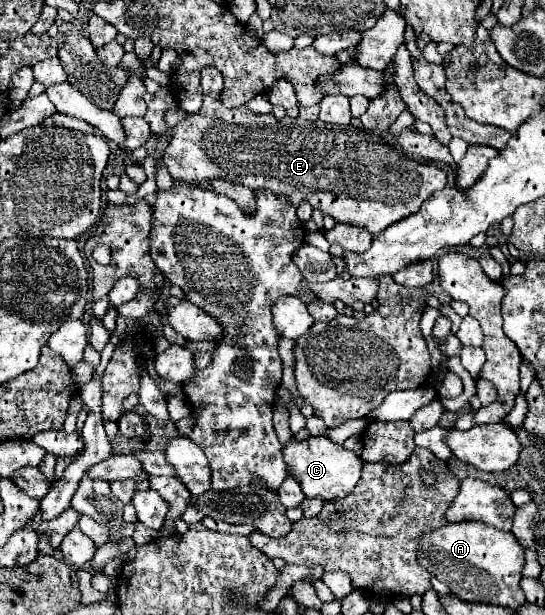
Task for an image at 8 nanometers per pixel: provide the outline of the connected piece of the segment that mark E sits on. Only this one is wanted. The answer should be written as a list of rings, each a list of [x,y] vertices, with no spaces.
[[[205,67],[201,71],[201,83],[207,81],[203,83],[203,107],[195,115],[187,115],[185,121],[173,127],[173,139],[163,153],[163,163],[167,165],[167,171],[175,181],[201,185],[211,179],[227,179],[255,191],[269,189],[285,203],[297,207],[307,201],[313,209],[319,209],[323,215],[331,215],[339,223],[367,227],[371,235],[377,235],[389,225],[409,217],[433,191],[439,191],[447,185],[447,173],[441,167],[433,163],[425,165],[411,157],[405,157],[397,139],[391,135],[371,135],[371,131],[363,131],[363,127],[357,127],[355,123],[339,127],[315,121],[307,123],[305,127],[305,121],[299,117],[291,119],[289,115],[285,115],[283,119],[277,119],[275,115],[257,115],[249,111],[247,105],[227,109],[219,99],[224,84],[219,79],[223,77],[219,71],[215,71],[215,67]]]

